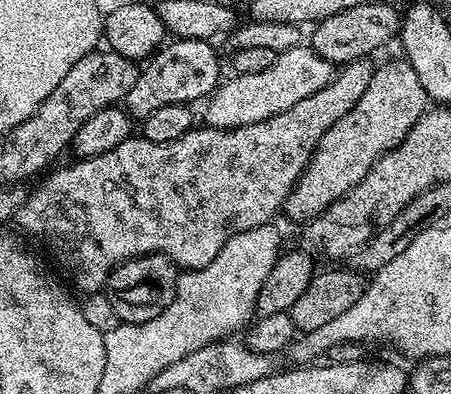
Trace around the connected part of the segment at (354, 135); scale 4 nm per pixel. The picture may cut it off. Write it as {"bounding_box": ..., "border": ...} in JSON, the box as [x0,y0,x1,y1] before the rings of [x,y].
{"bounding_box":[285,61,428,221],"border":[[[401,61],[376,66],[369,89],[365,89],[365,97],[361,97],[361,101],[357,101],[357,105],[353,105],[353,109],[349,109],[349,113],[345,113],[345,117],[341,117],[319,142],[303,176],[296,181],[295,190],[287,198],[285,215],[310,221],[327,211],[329,205],[348,195],[367,176],[382,155],[401,145],[428,107],[427,94],[421,89],[421,77],[413,73],[413,65]]]}

